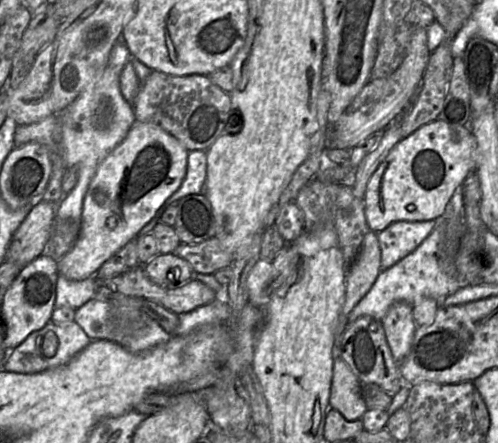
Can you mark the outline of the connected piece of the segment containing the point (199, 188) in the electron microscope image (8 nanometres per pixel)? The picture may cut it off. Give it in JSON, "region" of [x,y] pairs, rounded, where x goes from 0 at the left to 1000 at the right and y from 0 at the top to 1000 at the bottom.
{"region":[[[386,339],[380,341],[376,359],[376,391],[363,420],[341,442],[321,467],[317,479],[277,526],[275,535],[289,533],[305,524],[313,506],[321,501],[323,488],[331,474],[353,460],[361,449],[378,440],[410,438],[412,409],[416,393],[416,341]]]}

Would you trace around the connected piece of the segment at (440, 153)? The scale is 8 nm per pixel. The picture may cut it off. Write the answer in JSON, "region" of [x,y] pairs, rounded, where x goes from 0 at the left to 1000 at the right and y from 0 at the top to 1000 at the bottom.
{"region":[[[876,269],[805,314],[747,393],[731,440],[743,521],[755,526],[797,499],[884,492],[912,433],[960,372],[960,330],[940,284]]]}

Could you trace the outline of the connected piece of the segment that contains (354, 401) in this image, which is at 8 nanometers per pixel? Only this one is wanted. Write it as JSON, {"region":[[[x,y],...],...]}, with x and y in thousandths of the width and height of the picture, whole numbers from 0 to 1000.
{"region":[[[685,806],[669,810],[661,916],[699,950],[725,946],[739,923],[727,865]]]}

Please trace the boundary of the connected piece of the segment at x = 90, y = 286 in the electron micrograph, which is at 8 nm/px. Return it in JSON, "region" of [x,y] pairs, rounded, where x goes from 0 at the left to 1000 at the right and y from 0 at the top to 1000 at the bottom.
{"region":[[[118,616],[110,695],[141,693],[153,700],[187,675],[191,666],[191,625],[153,634]]]}

